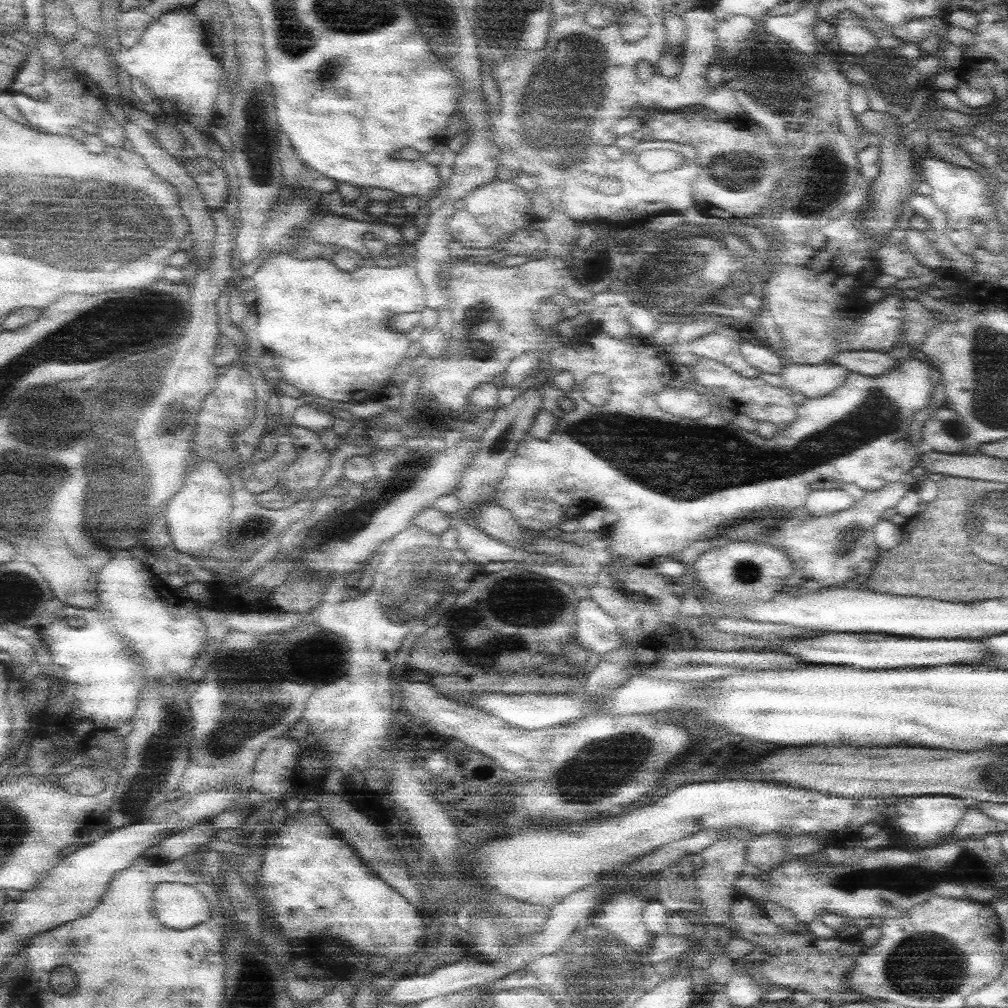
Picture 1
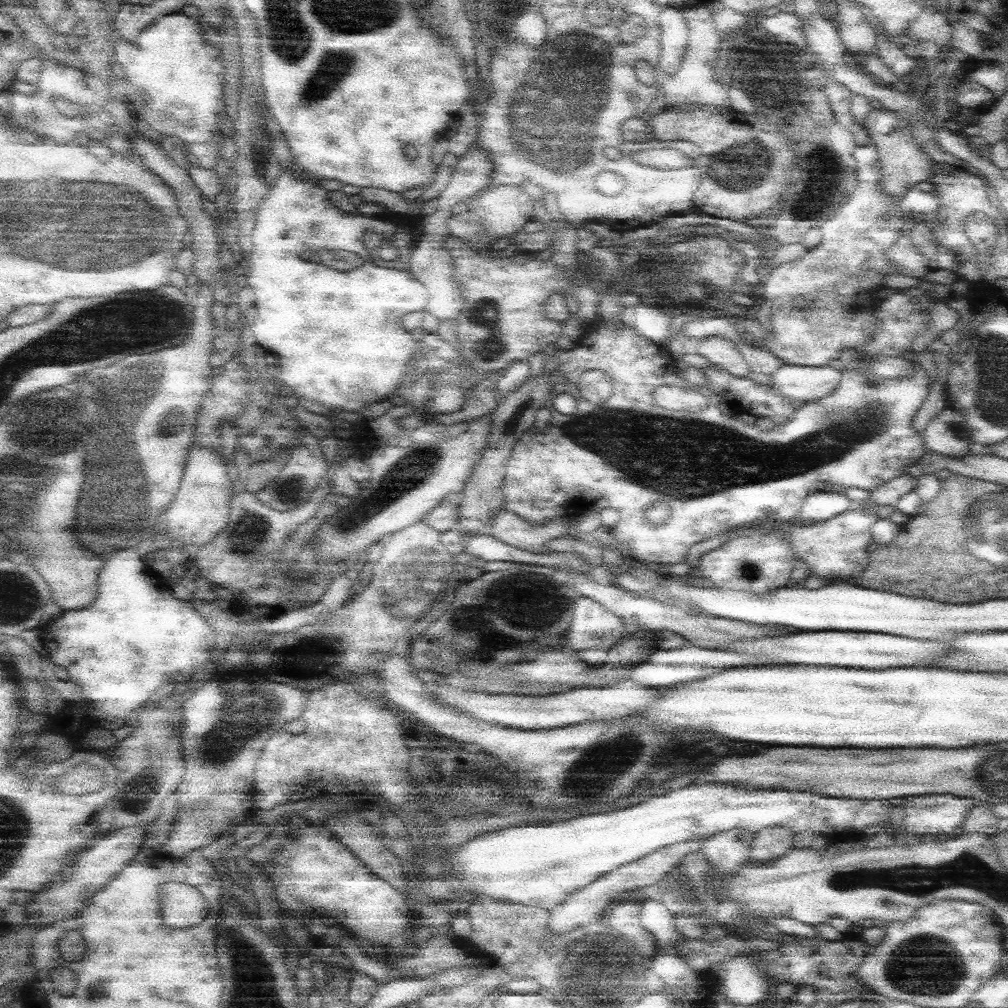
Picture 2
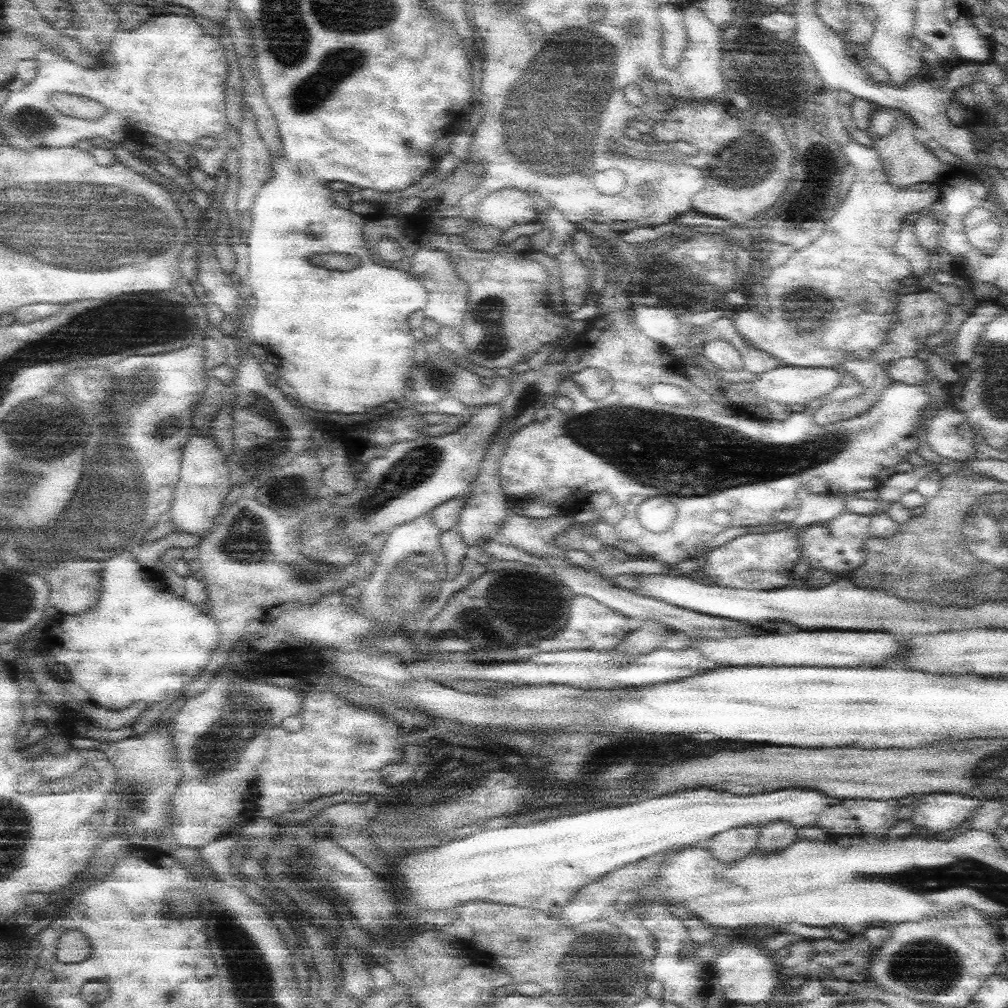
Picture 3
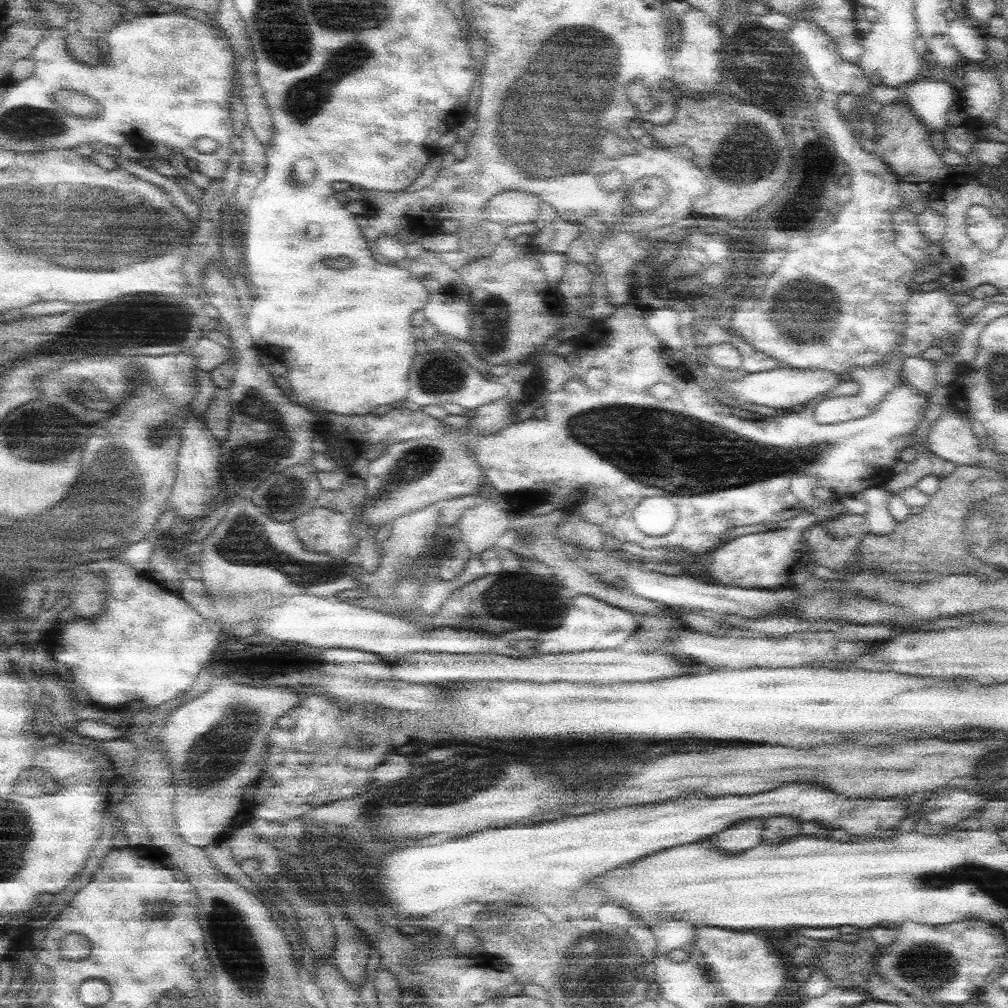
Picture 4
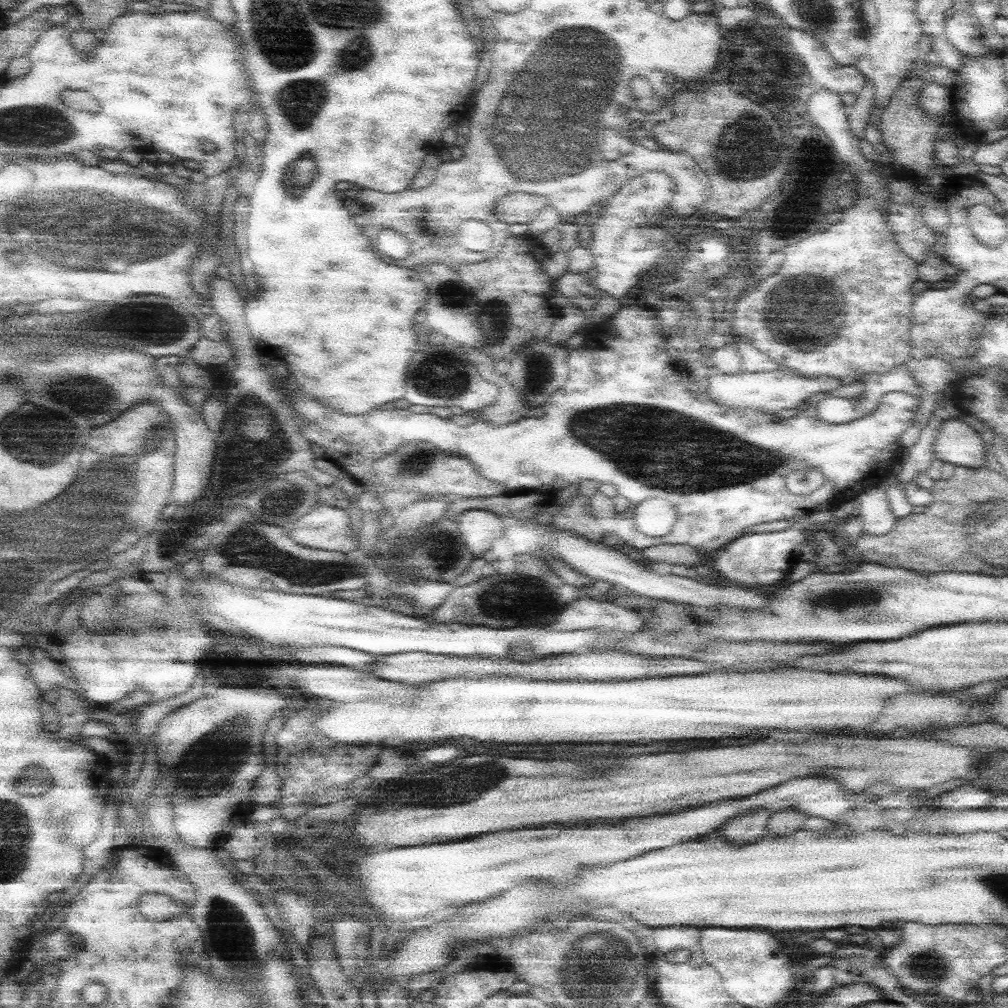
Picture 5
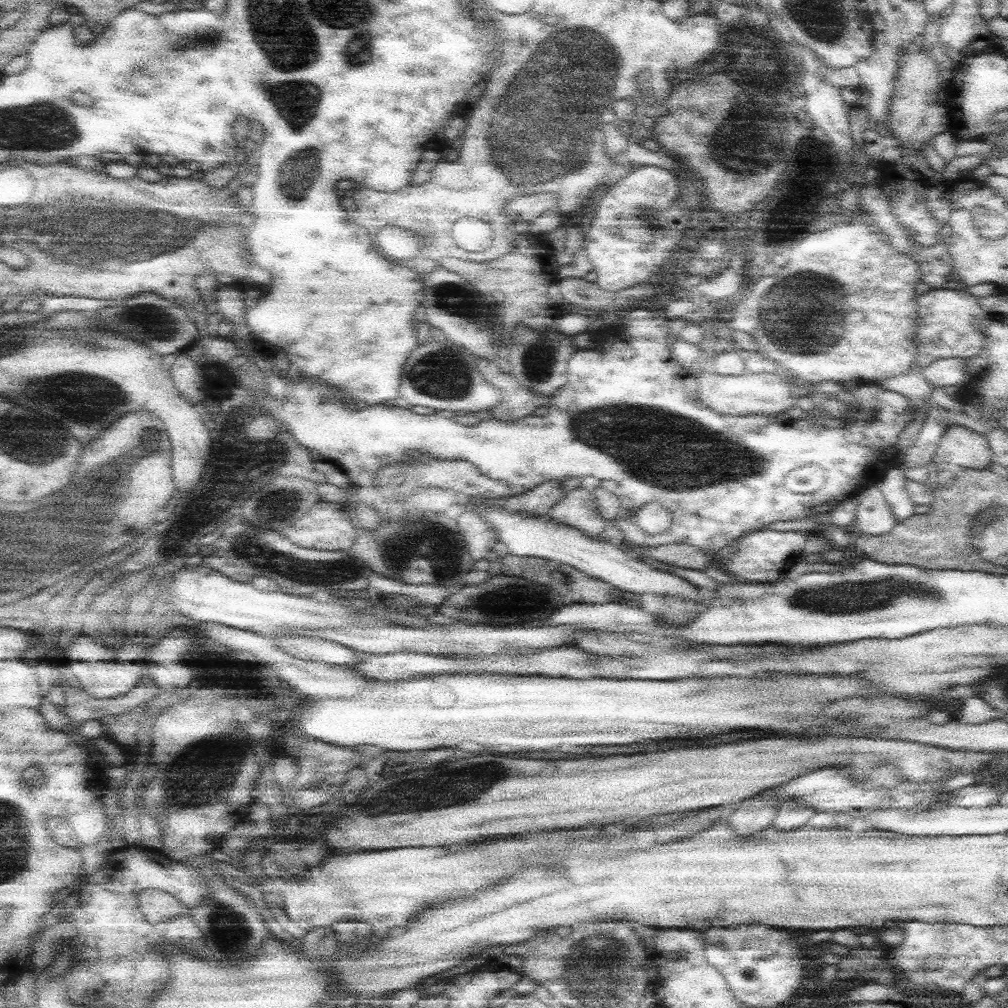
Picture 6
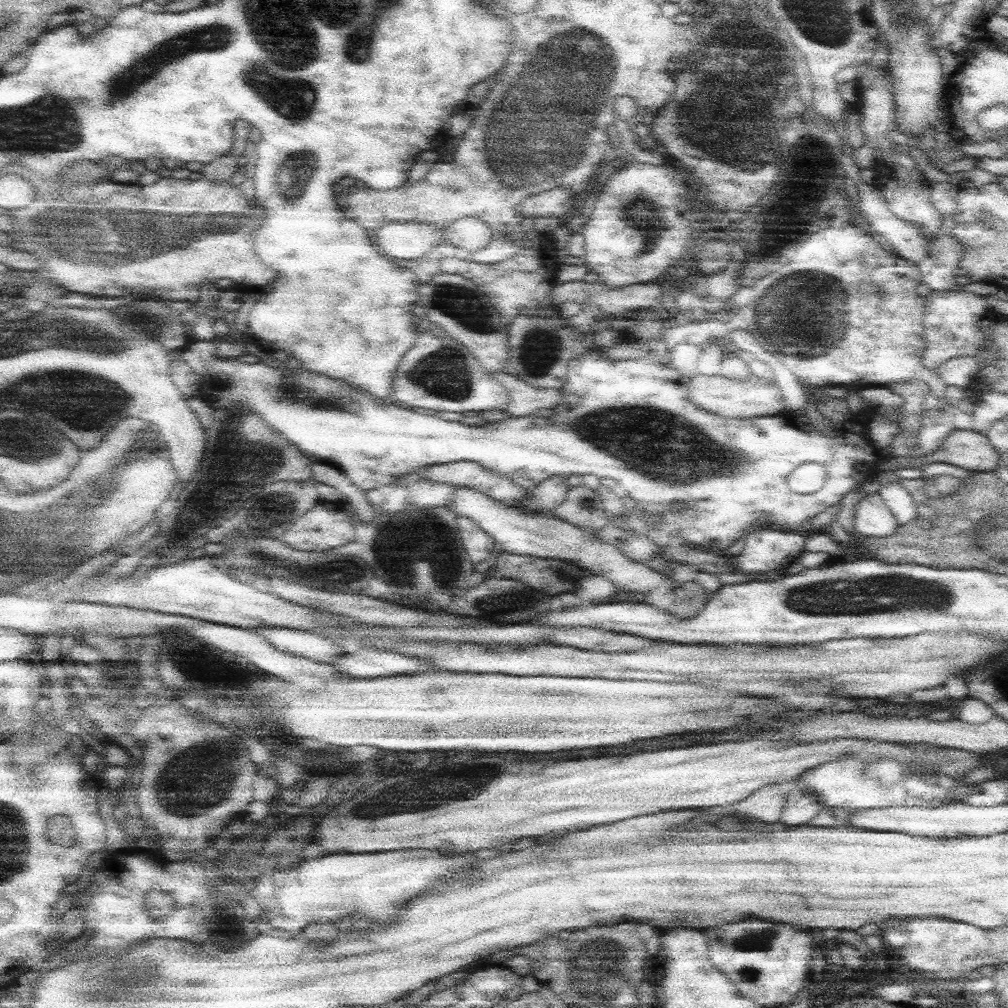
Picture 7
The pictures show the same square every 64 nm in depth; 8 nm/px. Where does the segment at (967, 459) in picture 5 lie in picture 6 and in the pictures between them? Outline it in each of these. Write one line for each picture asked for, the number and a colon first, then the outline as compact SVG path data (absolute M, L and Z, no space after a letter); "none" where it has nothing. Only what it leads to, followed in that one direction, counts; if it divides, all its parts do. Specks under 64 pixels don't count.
6: M949 426L929 464L943 464L953 470L985 470L995 462L985 434L963 426Z

